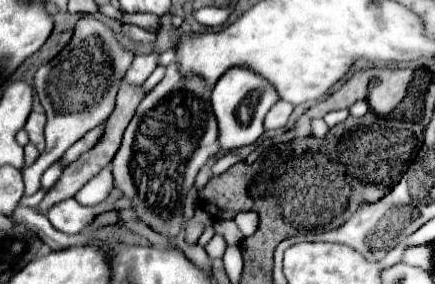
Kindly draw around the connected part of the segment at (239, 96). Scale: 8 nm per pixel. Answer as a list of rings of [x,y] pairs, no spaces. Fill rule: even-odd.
[[[232,68],[228,70],[214,86],[212,90],[212,112],[216,116],[218,122],[218,146],[220,152],[232,152],[244,146],[254,144],[260,134],[264,132],[262,128],[262,120],[264,114],[270,110],[270,106],[278,100],[278,94],[272,90],[272,86],[268,86],[268,82],[264,82],[262,78],[256,78],[256,74],[252,74],[250,70],[238,70]]]

